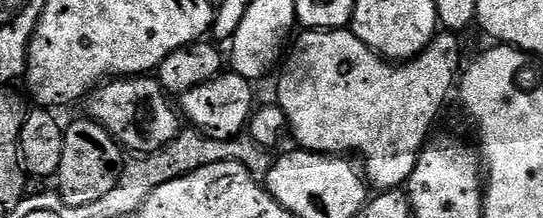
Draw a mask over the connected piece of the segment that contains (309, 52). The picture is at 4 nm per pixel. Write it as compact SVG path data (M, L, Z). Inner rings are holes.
M348 28L304 30L301 35L300 39L297 37L291 43L292 51L290 46L283 59L284 71L276 86L275 98L288 121L290 138L296 141L293 143L301 150L313 150L316 154L361 154L364 157L363 173L377 191L403 187L414 172L420 152L433 133L432 125L435 124L448 93L451 90L453 93L457 85L458 71L462 66L460 42L456 39L459 37L452 32L437 33L423 52L407 62L397 64L375 54Z

